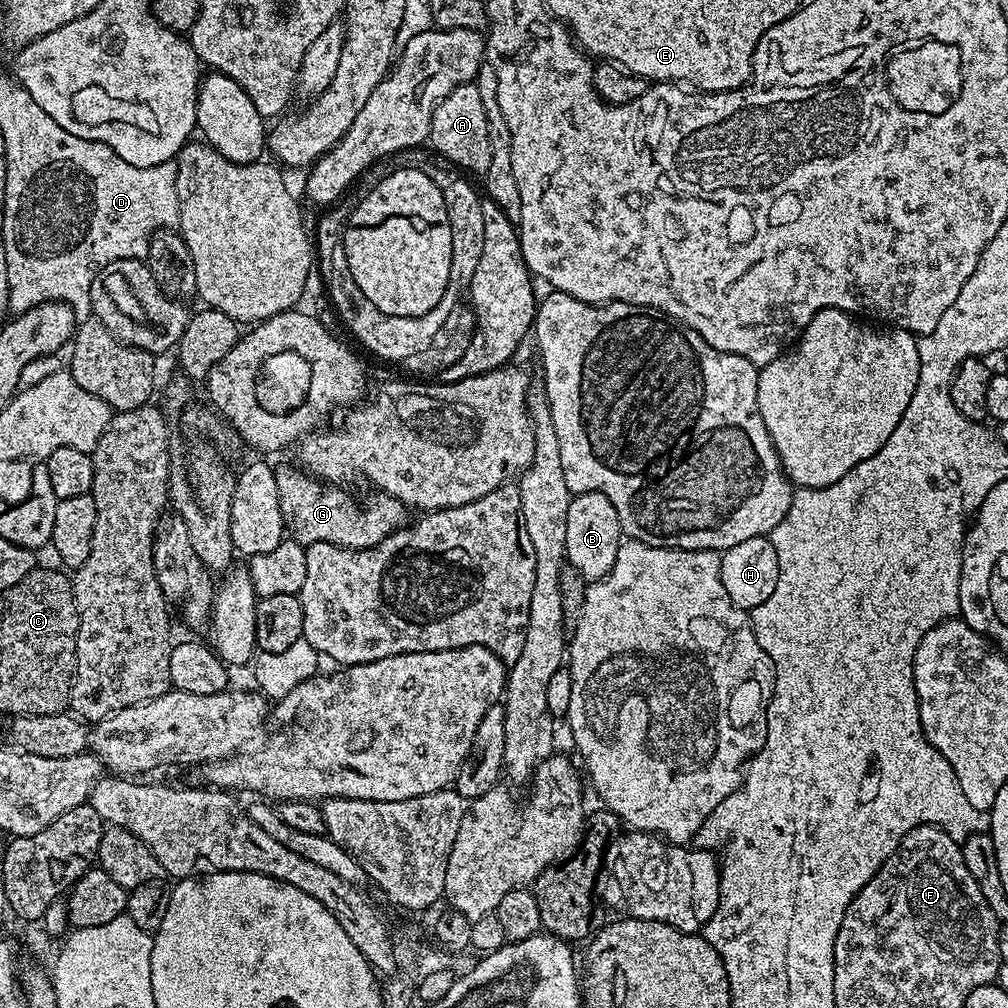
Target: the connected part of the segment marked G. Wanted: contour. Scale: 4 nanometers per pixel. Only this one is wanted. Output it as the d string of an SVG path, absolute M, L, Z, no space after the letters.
M284 464L276 468L276 481L278 482L278 502L282 505L282 522L284 531L291 539L305 546L314 542L328 542L339 548L373 548L378 546L389 534L397 528L405 527L404 512L406 506L401 500L395 500L393 496L383 494L372 494L365 502L364 508L359 508L346 493L343 487L337 486L332 482L317 480L315 476L308 475L303 468Z

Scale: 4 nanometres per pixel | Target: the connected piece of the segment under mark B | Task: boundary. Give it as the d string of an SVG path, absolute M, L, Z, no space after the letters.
M578 492L570 502L570 510L566 514L566 560L578 570L585 580L602 580L614 566L614 558L618 558L618 550L622 543L622 533L618 522L618 510L610 503L610 498L601 492Z

